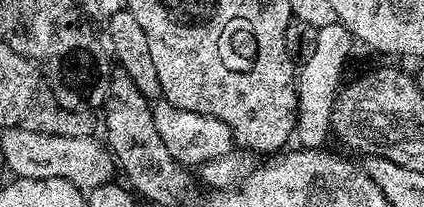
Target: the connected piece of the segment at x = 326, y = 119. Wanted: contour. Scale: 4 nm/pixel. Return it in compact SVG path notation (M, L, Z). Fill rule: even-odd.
M339 22L319 26L318 32L318 47L310 58L303 61L298 72L300 98L295 137L304 148L321 148L325 145L324 140L331 133L333 104L343 83L342 74L358 44L349 28Z

